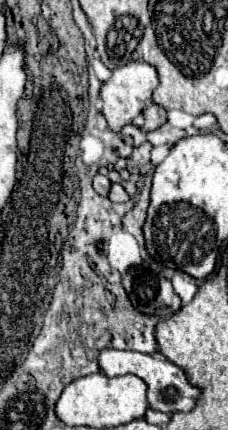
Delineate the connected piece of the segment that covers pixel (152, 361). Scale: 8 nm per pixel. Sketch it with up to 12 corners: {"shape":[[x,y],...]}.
{"shape":[[103,349],[107,377],[141,377],[149,407],[191,411],[201,389],[158,352]]}

